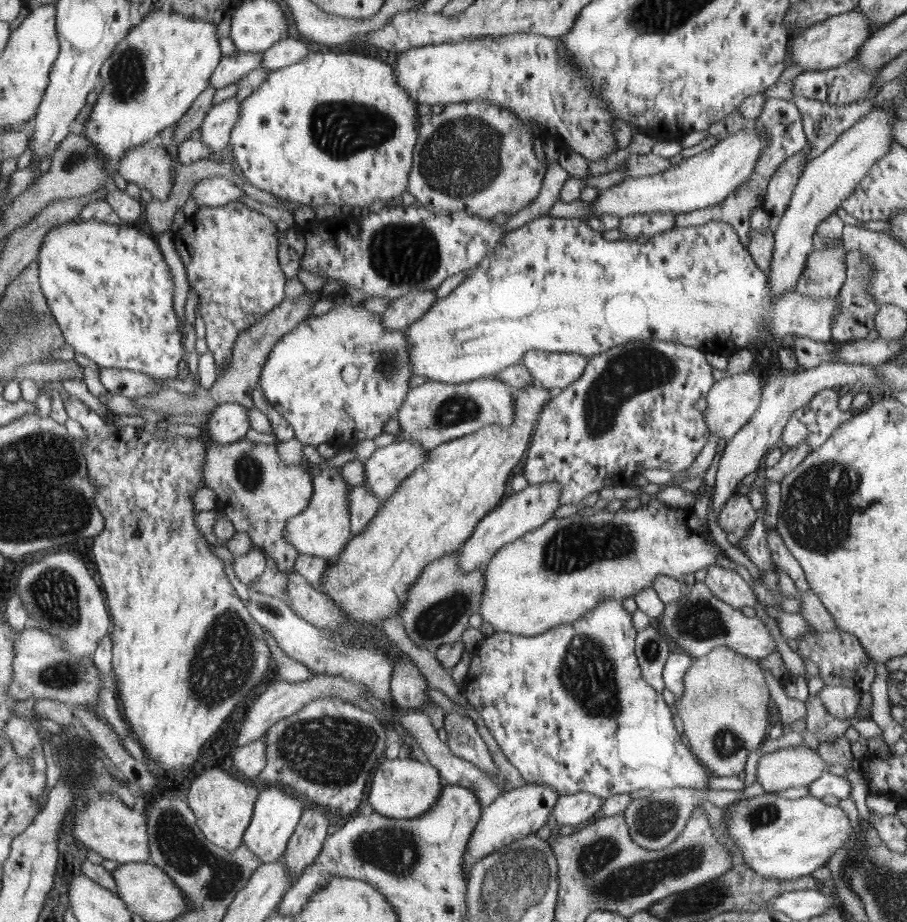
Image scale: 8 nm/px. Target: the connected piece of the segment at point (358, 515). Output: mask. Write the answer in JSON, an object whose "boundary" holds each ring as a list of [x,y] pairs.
{"boundary":[[[356,485],[348,491],[348,506],[350,506],[350,532],[352,537],[360,534],[370,525],[378,513],[383,501],[370,492],[364,485]]]}

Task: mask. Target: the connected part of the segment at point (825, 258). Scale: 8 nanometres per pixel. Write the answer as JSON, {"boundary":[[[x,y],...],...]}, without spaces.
{"boundary":[[[841,237],[830,248],[813,249],[798,280],[797,294],[811,299],[836,298],[846,279],[845,256],[846,248]]]}

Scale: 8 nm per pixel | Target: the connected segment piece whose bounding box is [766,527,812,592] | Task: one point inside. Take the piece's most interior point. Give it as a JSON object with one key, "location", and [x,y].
{"location":[783,558]}

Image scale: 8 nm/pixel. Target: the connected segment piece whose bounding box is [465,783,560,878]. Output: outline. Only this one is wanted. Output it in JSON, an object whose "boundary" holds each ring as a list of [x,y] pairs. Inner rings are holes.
{"boundary":[[[529,783],[518,789],[510,788],[505,794],[498,796],[483,812],[481,821],[476,827],[477,830],[469,842],[469,850],[465,856],[466,878],[468,878],[468,872],[473,869],[474,862],[478,862],[480,858],[504,848],[513,840],[528,837],[546,825],[559,799],[560,795],[552,787]]]}

